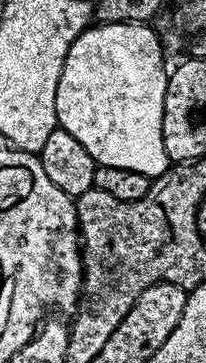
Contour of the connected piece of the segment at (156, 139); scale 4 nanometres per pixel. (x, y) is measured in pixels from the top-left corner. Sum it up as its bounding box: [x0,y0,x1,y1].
[52,16,174,180]

